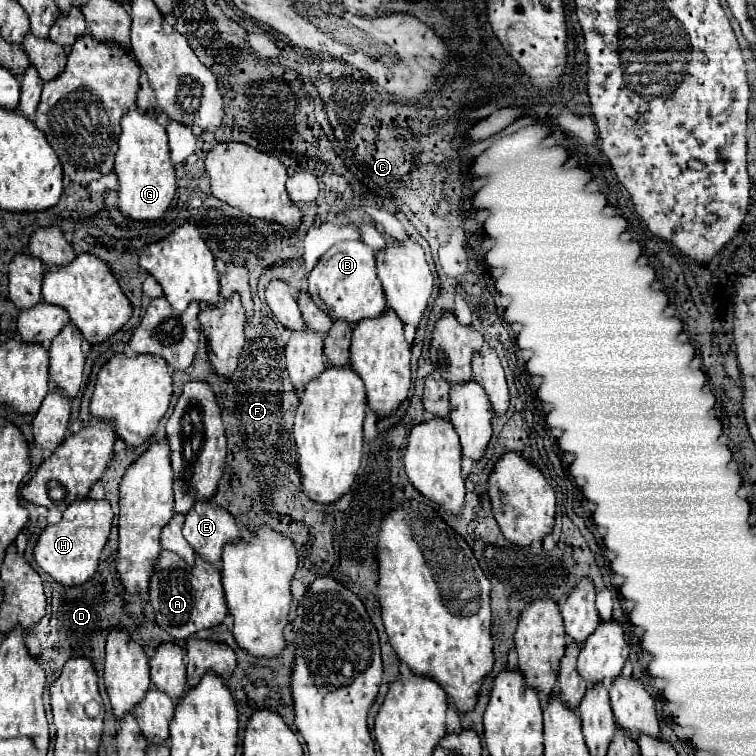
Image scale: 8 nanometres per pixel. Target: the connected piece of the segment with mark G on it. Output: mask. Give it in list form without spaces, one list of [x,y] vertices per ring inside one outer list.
[[[136,106],[122,116],[122,134],[118,138],[118,152],[114,160],[118,176],[118,208],[134,220],[158,220],[170,206],[176,192],[174,166],[170,162],[170,148],[166,128],[158,124],[150,112],[140,112]]]

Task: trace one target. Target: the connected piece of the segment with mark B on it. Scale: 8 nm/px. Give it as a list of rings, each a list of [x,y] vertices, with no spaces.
[[[344,240],[334,244],[310,272],[308,292],[314,302],[332,316],[332,320],[344,318],[350,324],[356,324],[362,318],[376,318],[386,310],[382,284],[376,276],[374,250],[362,240]]]

